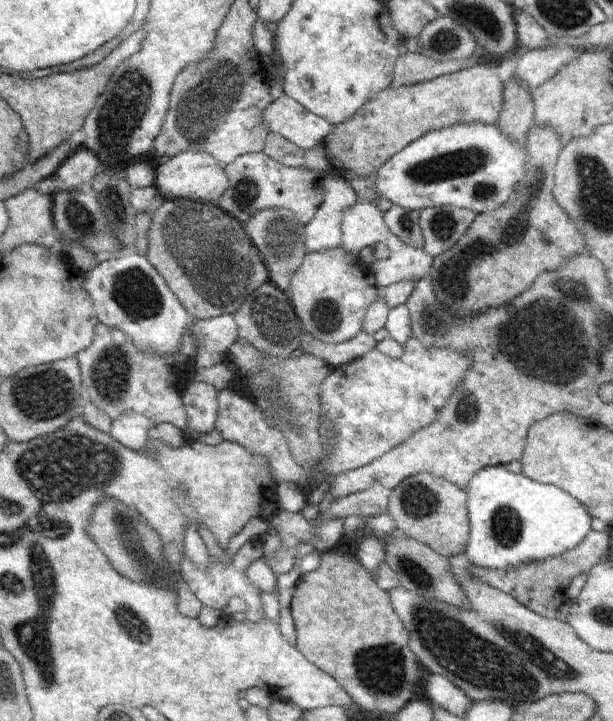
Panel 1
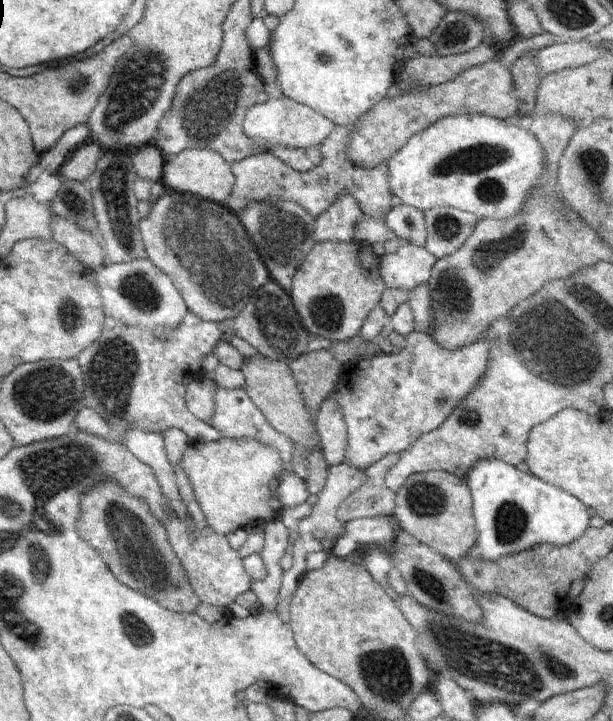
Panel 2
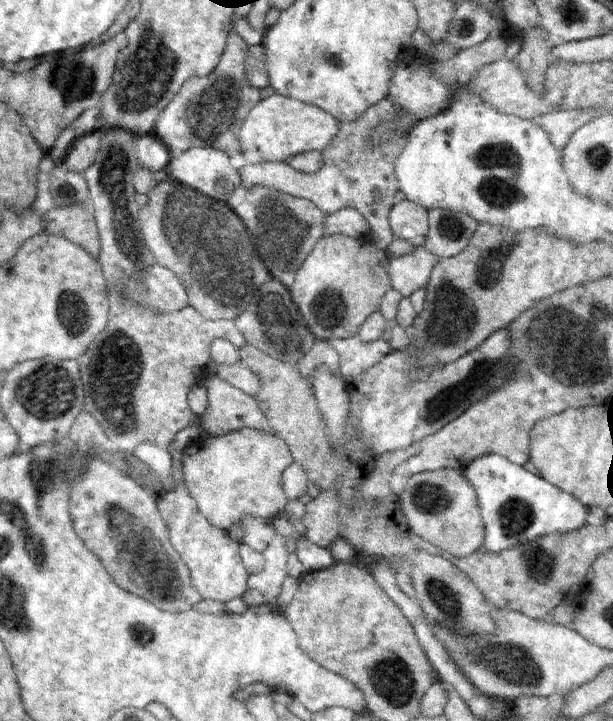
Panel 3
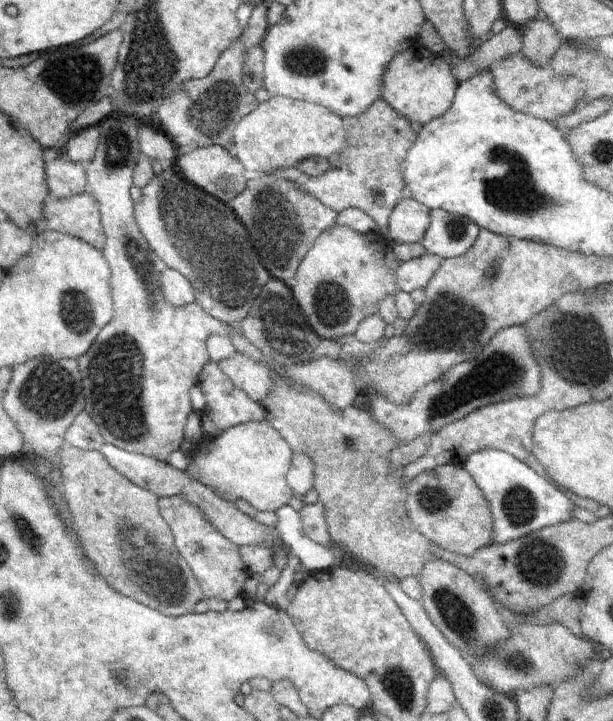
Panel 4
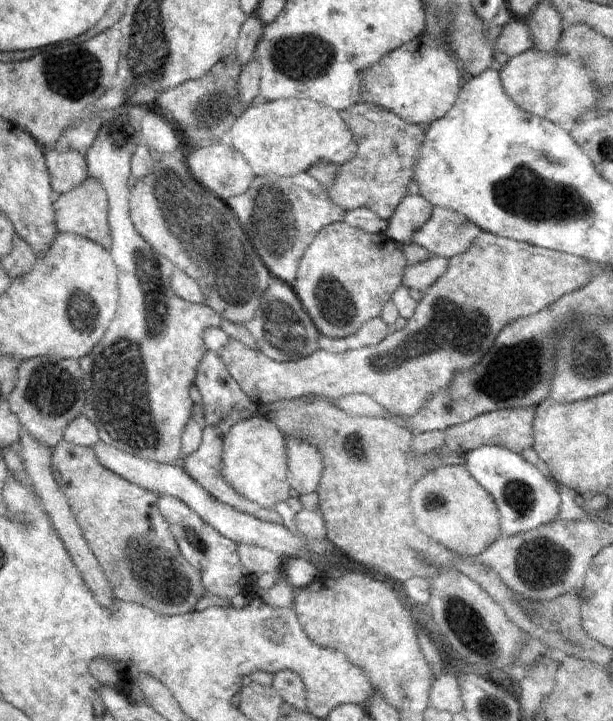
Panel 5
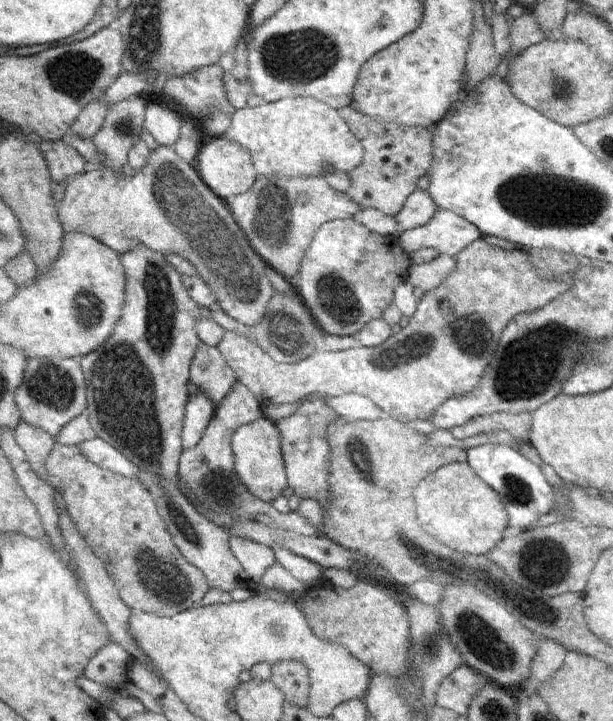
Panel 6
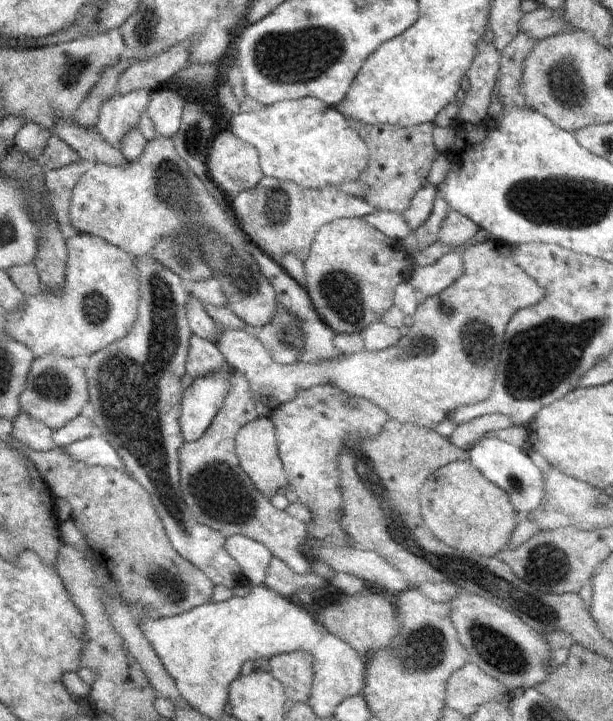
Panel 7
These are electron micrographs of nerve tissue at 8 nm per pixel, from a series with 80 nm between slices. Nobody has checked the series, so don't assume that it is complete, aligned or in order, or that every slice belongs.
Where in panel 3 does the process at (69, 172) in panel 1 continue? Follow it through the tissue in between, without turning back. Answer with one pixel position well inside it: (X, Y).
(84, 150)

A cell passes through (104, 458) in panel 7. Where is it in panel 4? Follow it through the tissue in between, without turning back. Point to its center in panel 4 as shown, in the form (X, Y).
(150, 474)

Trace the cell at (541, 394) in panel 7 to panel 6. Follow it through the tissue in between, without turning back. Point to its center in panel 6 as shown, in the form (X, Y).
(538, 351)

